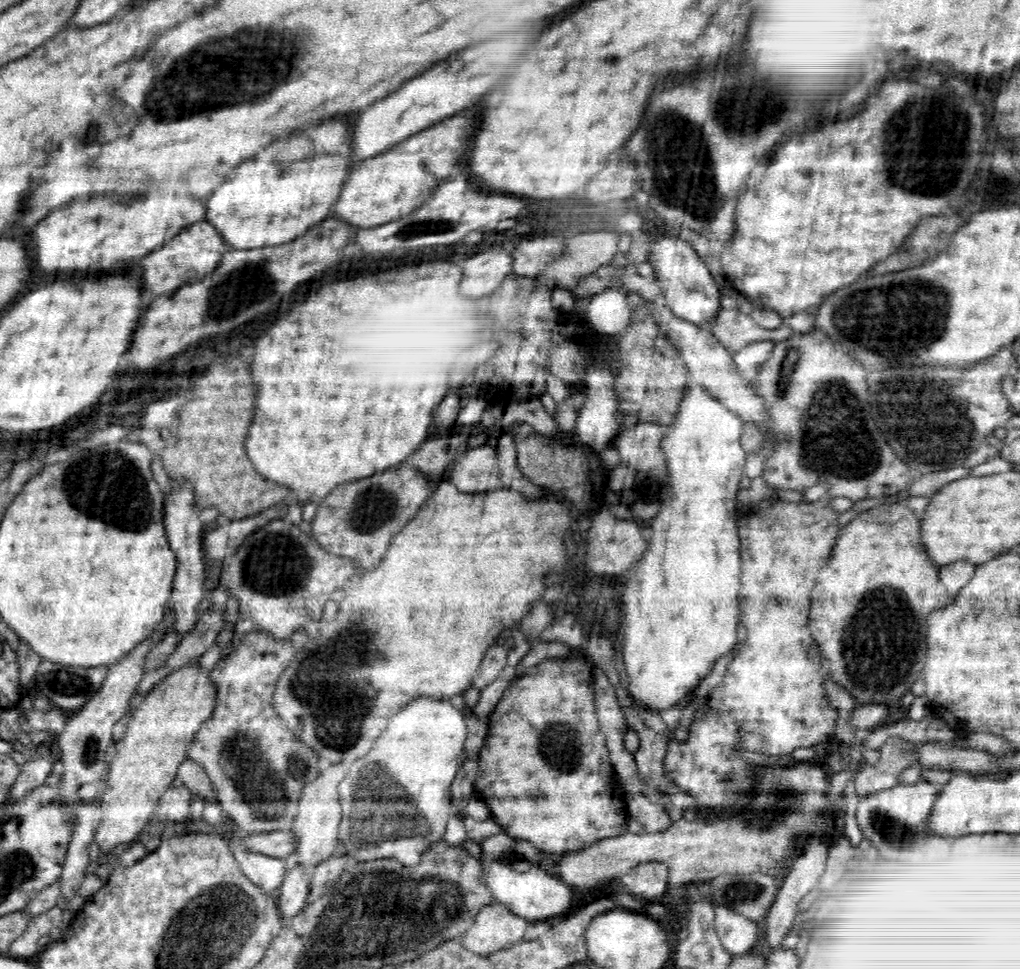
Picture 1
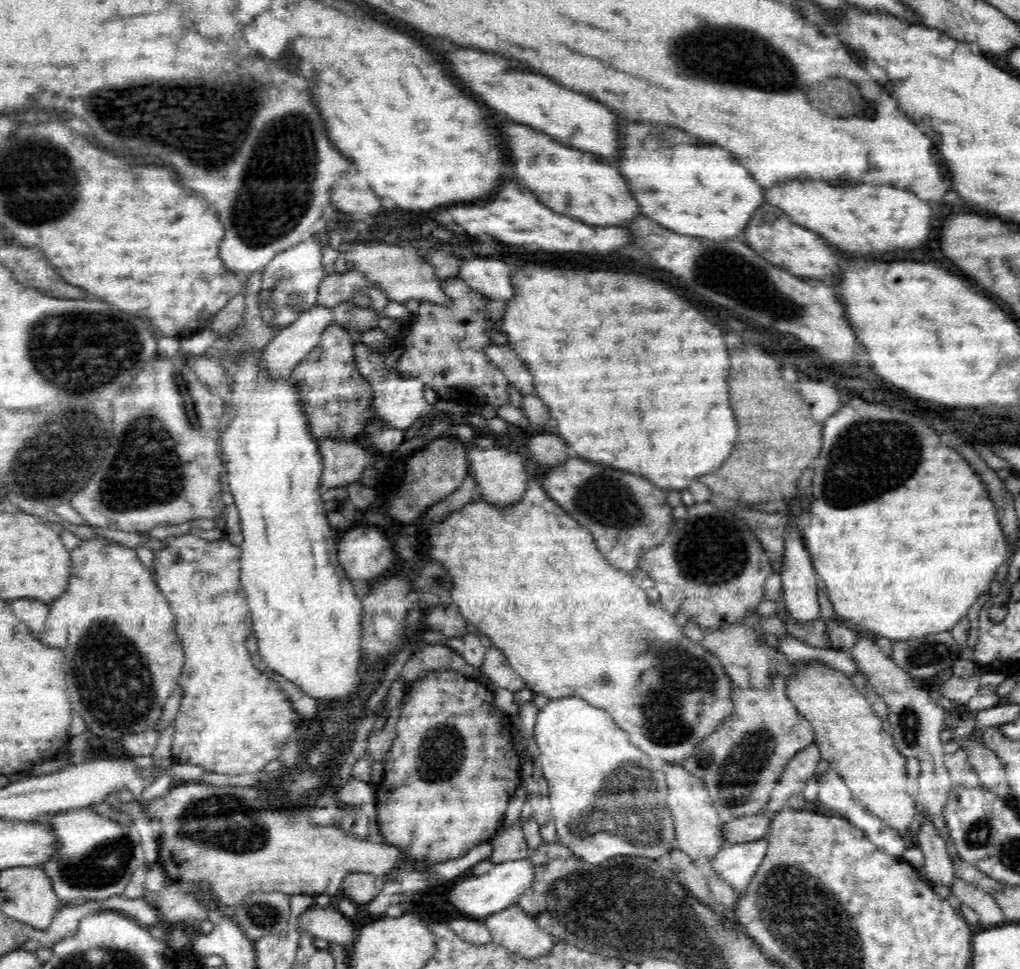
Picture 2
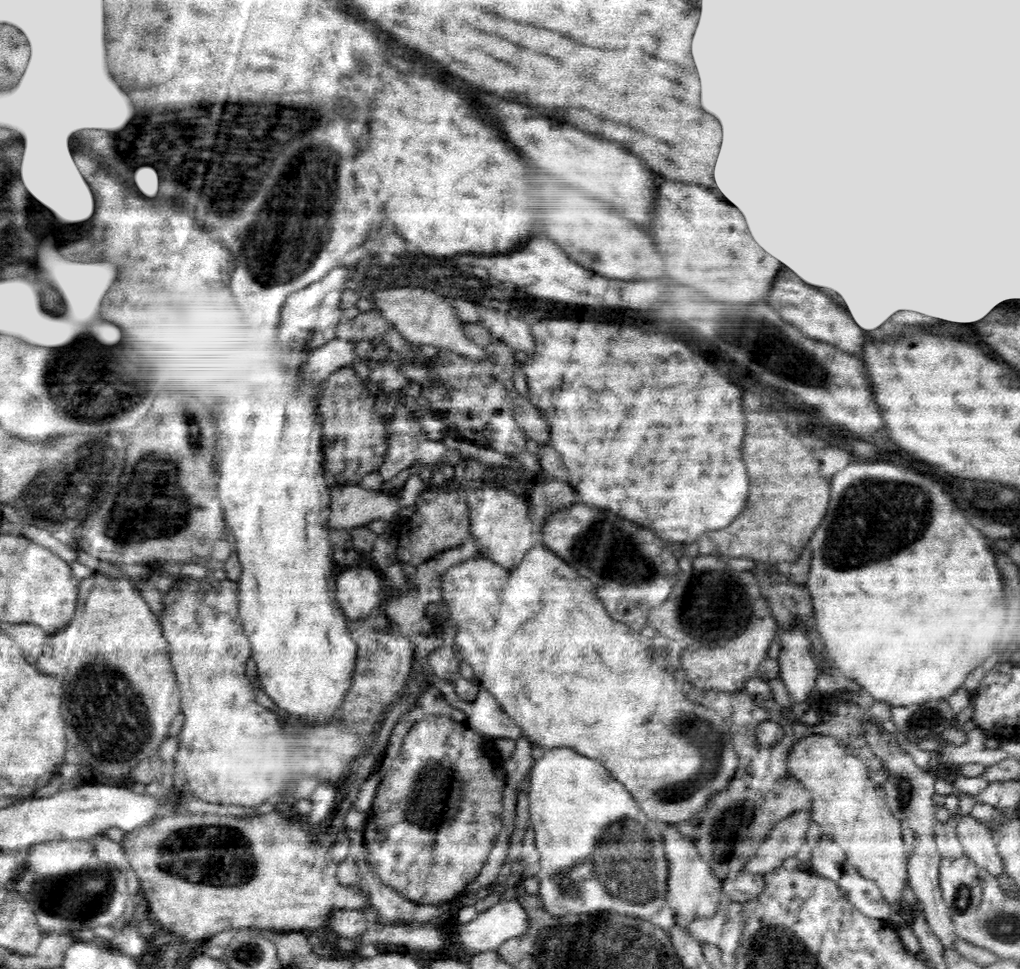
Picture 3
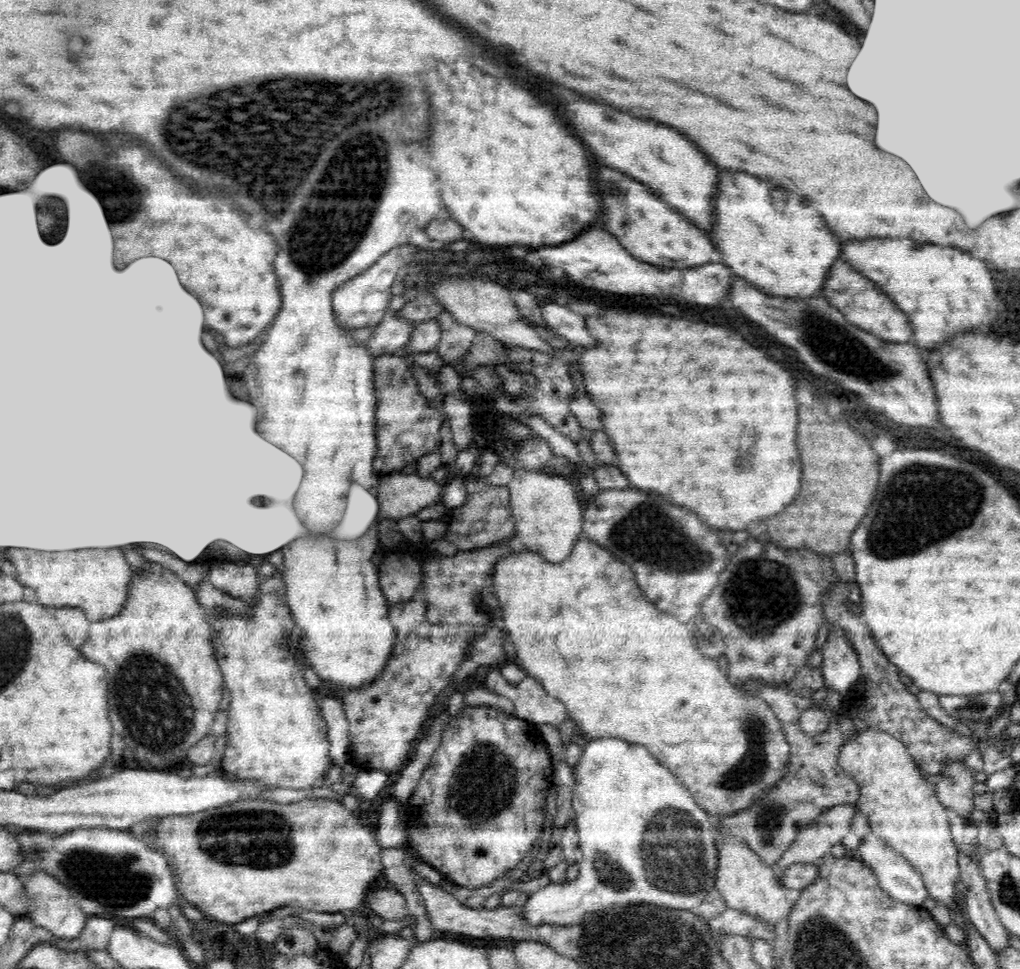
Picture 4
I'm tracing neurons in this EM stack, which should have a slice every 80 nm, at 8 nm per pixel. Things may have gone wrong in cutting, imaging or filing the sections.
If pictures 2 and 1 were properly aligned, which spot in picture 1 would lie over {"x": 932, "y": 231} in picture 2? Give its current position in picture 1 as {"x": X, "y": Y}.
{"x": 30, "y": 264}

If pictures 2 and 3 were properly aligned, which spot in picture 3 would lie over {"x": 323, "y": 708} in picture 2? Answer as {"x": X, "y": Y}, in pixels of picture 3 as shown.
{"x": 317, "y": 743}

